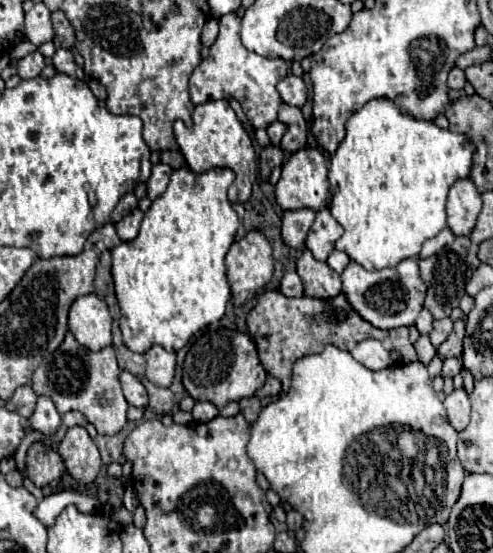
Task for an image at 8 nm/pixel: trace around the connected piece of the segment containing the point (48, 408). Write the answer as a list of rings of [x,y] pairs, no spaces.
[[[39,396],[33,414],[27,418],[31,430],[41,432],[45,438],[51,438],[61,426],[61,414],[55,408],[55,402],[49,396]]]

